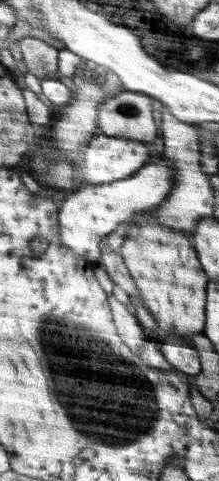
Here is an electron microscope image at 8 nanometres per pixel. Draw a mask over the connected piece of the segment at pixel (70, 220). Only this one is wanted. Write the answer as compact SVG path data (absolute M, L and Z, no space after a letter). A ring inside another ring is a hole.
M160 160L157 165L148 164L135 176L111 184L85 184L67 197L63 197L60 213L61 240L88 260L101 261L104 253L102 241L121 223L131 220L135 214L157 208L173 186L172 166Z

